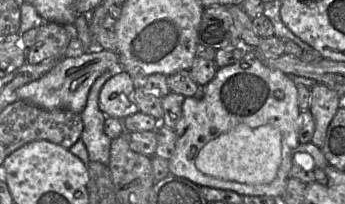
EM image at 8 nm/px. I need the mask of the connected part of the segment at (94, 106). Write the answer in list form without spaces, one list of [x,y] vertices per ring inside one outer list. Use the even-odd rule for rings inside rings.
[[[109,70],[95,80],[90,88],[86,106],[81,112],[83,131],[80,140],[87,149],[89,160],[106,166],[109,163],[111,139],[104,132],[106,115],[99,107],[99,93],[105,82],[117,72]]]

